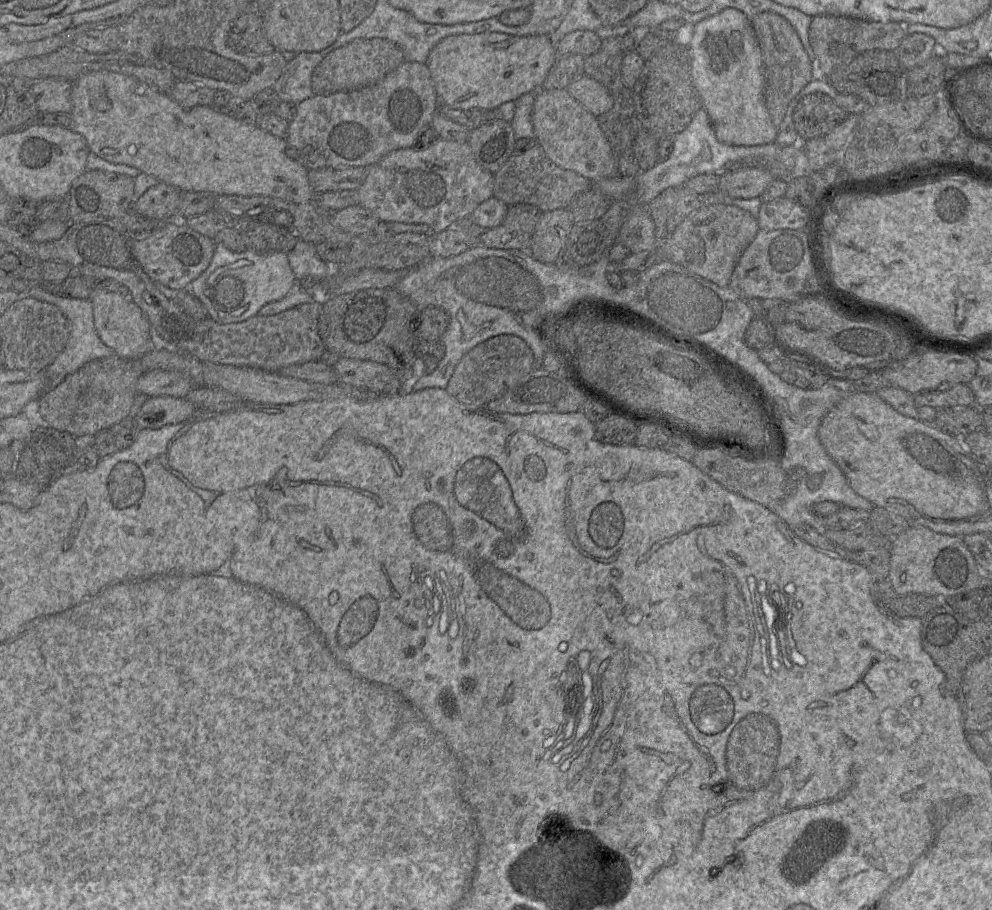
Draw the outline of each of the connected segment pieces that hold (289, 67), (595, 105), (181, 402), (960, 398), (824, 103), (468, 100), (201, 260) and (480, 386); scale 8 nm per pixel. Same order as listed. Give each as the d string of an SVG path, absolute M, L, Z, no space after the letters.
M340 42L320 52L296 54L292 60L288 61L281 76L272 87L279 99L298 105L300 102L313 97L311 77L314 69L326 55L339 47L341 47Z
M582 76L566 89L575 100L596 117L613 107L614 100L608 89L589 76Z
M173 396L149 397L134 418L141 429L159 429L168 424L178 424L191 418L197 408L186 398Z
M968 384L945 385L931 391L914 395L916 407L931 406L936 409L956 406L975 406L975 395Z
M815 92L803 97L793 113L793 122L800 141L808 141L817 137L824 137L834 128L844 122L849 113L840 108L829 95Z
M480 33L480 34L460 34L447 36L442 39L430 52L425 64L429 69L432 80L435 85L435 90L439 98L439 102L453 109L467 110L478 108L481 110L495 109L501 104L509 101L516 101L519 97L526 93L537 92L546 79L552 66L558 59L555 44L546 35L533 35L533 36L513 36L503 33Z
M168 221L151 234L134 239L132 247L135 258L153 282L180 291L207 269L214 254L215 243L189 228L185 221Z
M501 334L468 351L456 365L445 389L471 409L486 409L490 401L517 385L533 369L534 355L528 344L518 336Z

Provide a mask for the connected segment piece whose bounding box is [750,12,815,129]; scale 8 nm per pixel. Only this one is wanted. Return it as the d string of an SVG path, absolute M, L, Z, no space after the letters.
M763 12L754 16L750 22L763 55L766 107L778 129L791 100L815 78L815 66L795 29L785 18L776 13Z

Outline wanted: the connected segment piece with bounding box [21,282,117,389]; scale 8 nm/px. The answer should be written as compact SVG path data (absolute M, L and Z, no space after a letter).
M42 282L33 285L26 294L21 294L21 295L28 295L37 300L47 302L49 304L56 306L62 311L62 313L66 316L66 318L68 319L70 323L70 335L69 335L65 348L56 357L56 359L45 369L45 375L47 377L47 389L51 389L55 387L66 376L74 373L80 367L82 367L83 365L85 365L86 363L90 361L93 361L96 359L102 359L102 358L117 357L114 351L102 342L102 340L99 338L95 330L93 306L89 299L76 299L76 298L54 295L43 288Z

